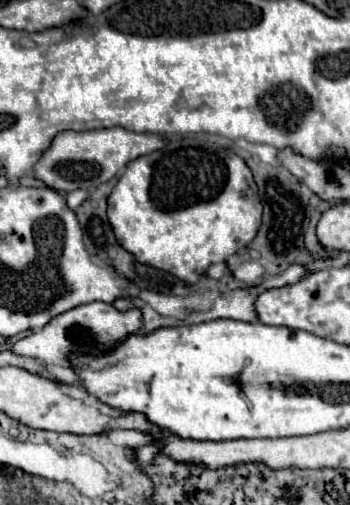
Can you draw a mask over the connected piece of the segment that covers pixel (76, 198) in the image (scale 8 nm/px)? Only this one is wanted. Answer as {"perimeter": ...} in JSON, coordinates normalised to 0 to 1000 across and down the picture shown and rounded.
{"perimeter":[[[209,376],[209,380],[191,384],[191,404],[197,404],[203,416],[220,416],[249,392],[254,392],[249,376]]]}

